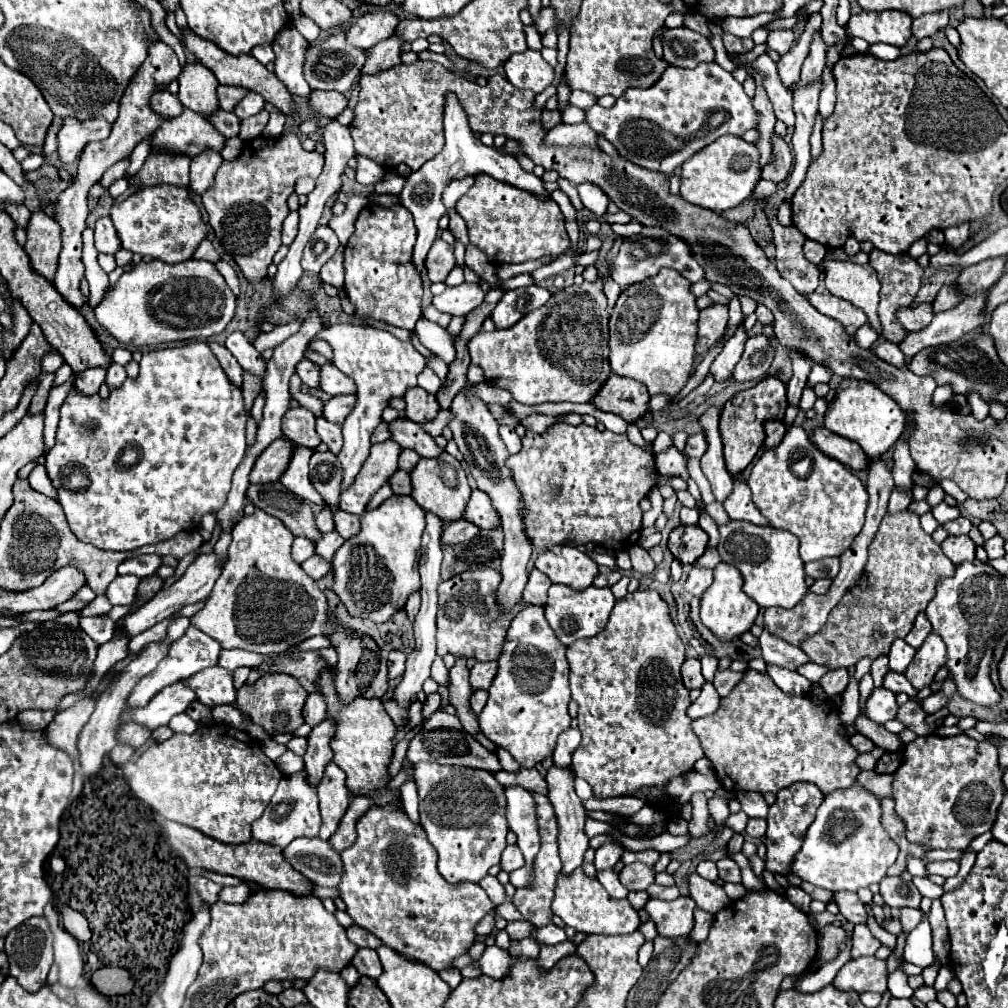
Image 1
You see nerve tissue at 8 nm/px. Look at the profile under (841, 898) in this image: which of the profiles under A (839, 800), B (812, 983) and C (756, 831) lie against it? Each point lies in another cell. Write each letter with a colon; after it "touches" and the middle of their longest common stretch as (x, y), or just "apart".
A: touches (845, 890)
B: touches (849, 921)
C: apart

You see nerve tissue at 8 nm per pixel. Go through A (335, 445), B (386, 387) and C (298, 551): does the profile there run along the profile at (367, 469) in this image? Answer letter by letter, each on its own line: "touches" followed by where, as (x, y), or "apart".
A: apart
B: touches (359, 470)
C: apart

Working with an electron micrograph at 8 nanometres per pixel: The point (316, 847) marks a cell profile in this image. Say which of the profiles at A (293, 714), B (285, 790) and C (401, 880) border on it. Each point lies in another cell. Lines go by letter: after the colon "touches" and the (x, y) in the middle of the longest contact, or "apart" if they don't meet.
A: apart
B: touches (299, 837)
C: touches (341, 869)

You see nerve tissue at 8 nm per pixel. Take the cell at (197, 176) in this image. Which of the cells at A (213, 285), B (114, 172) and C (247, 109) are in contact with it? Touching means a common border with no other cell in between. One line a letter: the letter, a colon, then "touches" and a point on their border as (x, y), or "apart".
A: apart
B: apart
C: apart

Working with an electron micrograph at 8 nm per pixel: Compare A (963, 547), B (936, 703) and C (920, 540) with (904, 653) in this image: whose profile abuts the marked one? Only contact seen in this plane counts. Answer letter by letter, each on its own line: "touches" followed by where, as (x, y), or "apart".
A: apart
B: apart
C: touches (892, 642)

